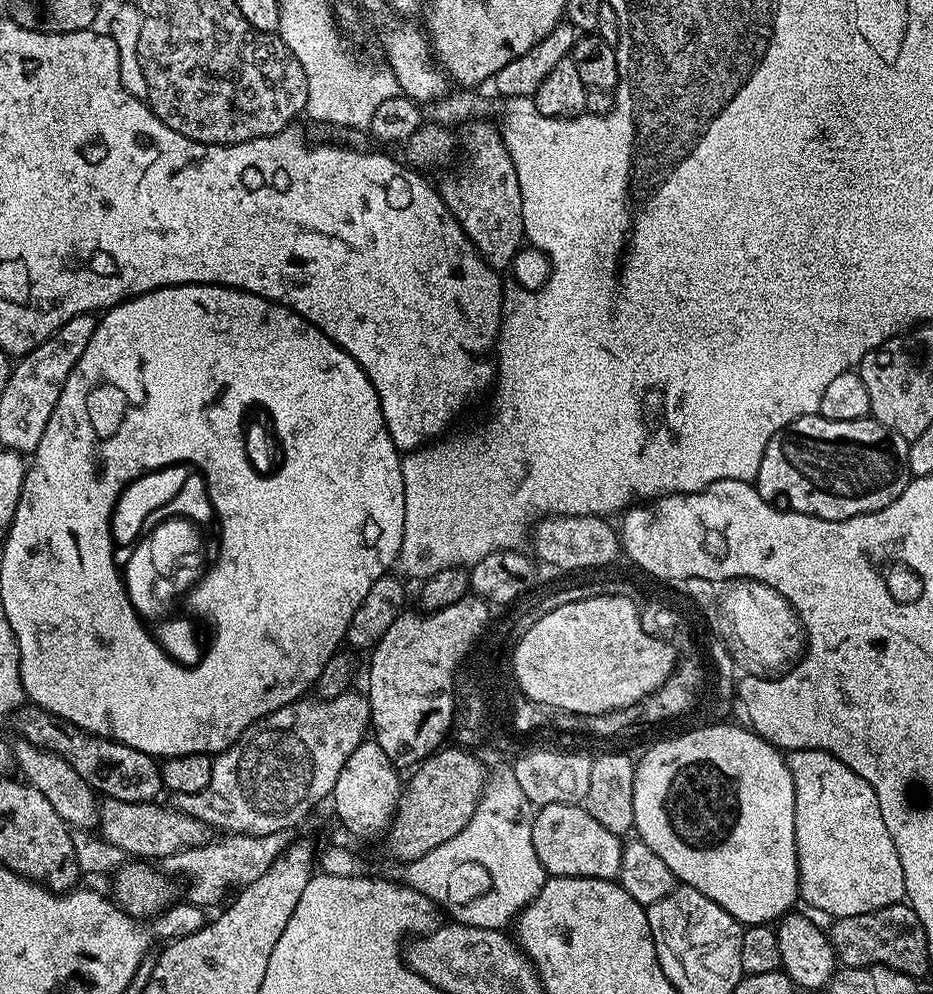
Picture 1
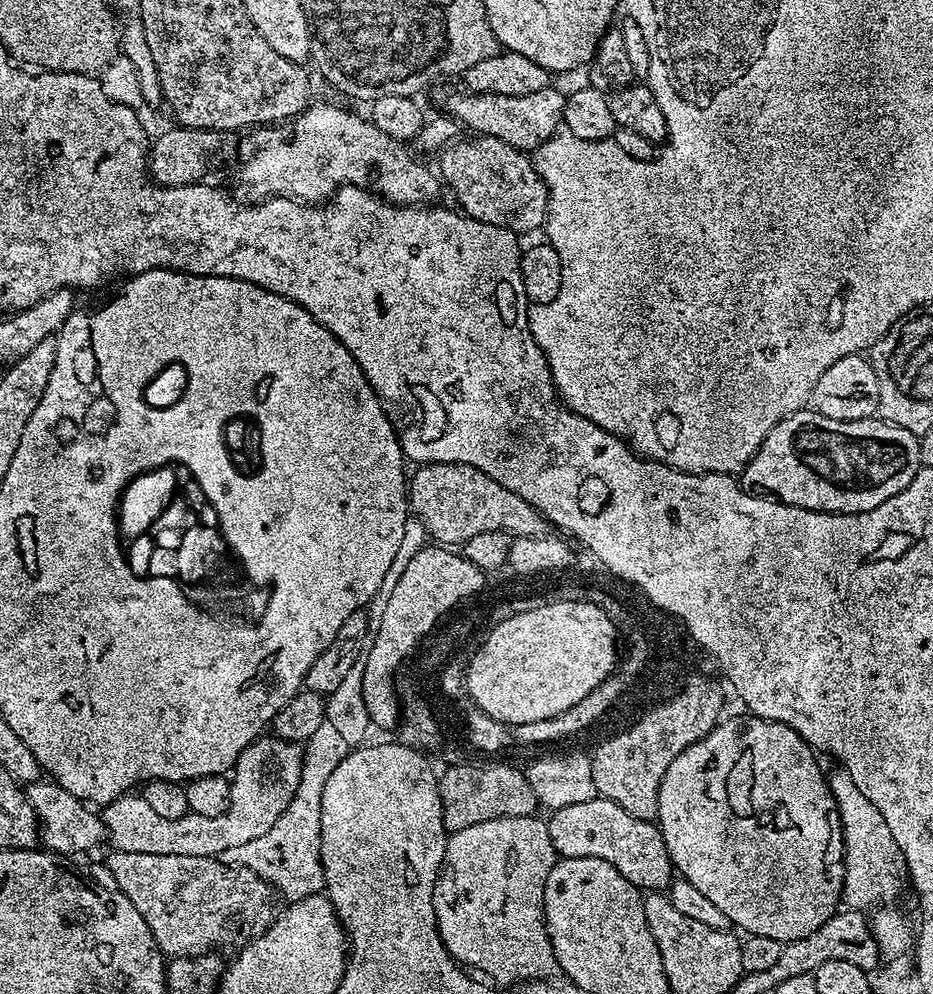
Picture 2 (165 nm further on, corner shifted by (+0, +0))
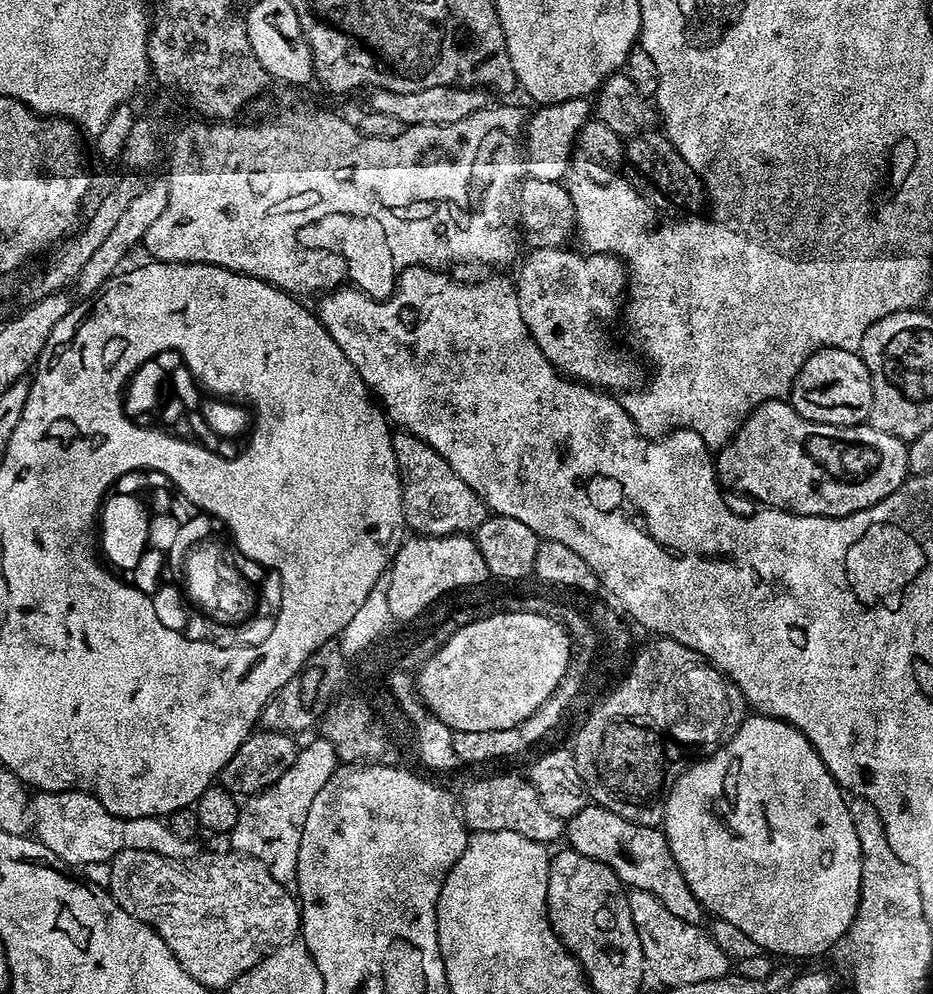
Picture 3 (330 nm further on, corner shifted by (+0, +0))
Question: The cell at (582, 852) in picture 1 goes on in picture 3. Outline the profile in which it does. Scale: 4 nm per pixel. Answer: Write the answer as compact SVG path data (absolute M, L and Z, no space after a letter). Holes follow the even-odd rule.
M590 802L566 822L567 840L567 847L571 851L610 866L610 870L614 870L616 876L629 889L637 888L654 894L654 898L658 898L658 902L662 902L662 906L666 906L670 914L678 914L678 918L695 925L699 925L700 919L706 916L706 909L700 905L698 898L694 898L690 886L686 886L686 878L682 878L682 870L678 870L678 862L674 862L674 854L670 850L668 839L665 838L660 828L647 828L638 826L634 822L626 822L626 818L618 818L618 814Z

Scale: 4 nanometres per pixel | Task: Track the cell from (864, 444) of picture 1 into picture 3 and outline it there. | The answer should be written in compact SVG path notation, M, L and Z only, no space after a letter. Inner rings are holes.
M787 399L767 400L765 404L760 404L750 415L744 419L744 425L736 431L734 439L719 449L714 460L717 477L725 489L737 488L740 492L745 492L748 496L753 496L756 500L761 500L761 505L770 508L783 508L790 512L797 512L800 516L849 516L858 510L866 510L878 502L882 502L894 490L903 486L908 479L908 444L903 440L894 438L894 434L882 434L882 430L874 430L872 425L865 422L863 424L852 424L849 428L839 428L829 424L819 424L813 420L802 418L792 409L791 403Z

